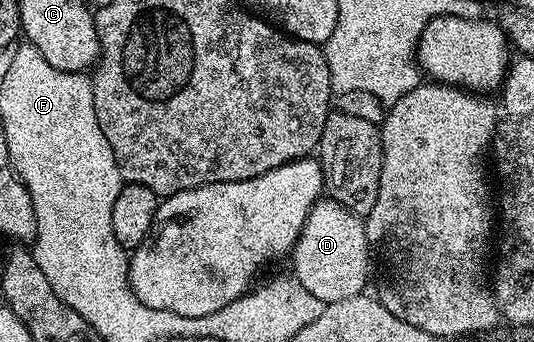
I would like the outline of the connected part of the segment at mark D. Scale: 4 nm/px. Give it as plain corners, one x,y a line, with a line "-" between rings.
320,198
311,208
311,213
307,215
305,226
297,238
294,250
291,251
289,263
292,264
293,274
305,286
305,290
310,290
316,298
321,298
324,304
341,302
341,298
353,298
364,291
367,284
367,226
360,217
355,216
345,206
338,204
336,200
330,198

